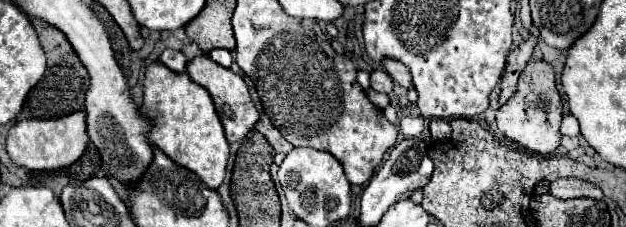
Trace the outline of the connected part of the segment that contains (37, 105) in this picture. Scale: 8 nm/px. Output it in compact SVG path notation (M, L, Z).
M31 18L31 24L37 30L41 48L47 54L47 72L45 78L41 78L39 84L29 92L23 104L23 112L17 118L59 118L79 112L83 108L83 96L87 92L87 80L89 80L87 70L79 64L79 58L75 56L75 52L71 52L67 38L59 30L51 28L39 18Z

